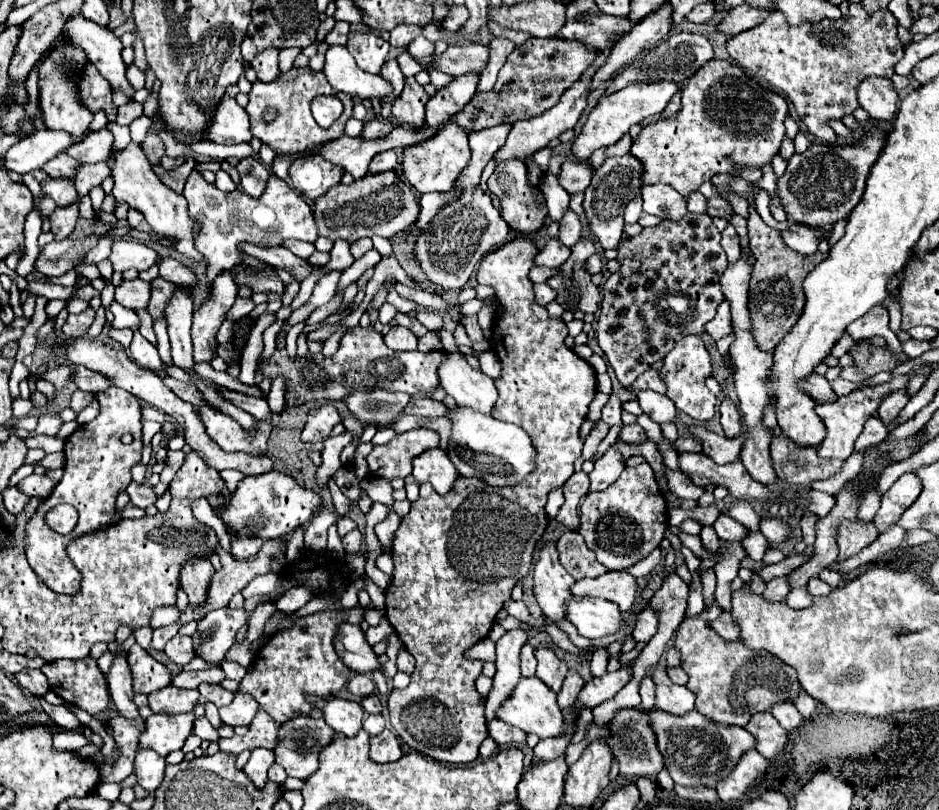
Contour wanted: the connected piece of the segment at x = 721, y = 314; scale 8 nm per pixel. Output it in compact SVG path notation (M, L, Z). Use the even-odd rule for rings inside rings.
M726 300L718 306L718 314L716 314L708 324L706 324L706 332L708 332L714 340L720 340L720 338L732 334L732 324L730 324L730 306L728 306Z

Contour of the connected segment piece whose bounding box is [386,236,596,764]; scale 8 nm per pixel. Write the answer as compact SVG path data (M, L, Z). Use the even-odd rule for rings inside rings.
M518 236L490 252L480 262L476 274L478 284L492 286L496 292L496 316L490 342L502 364L502 374L494 380L498 400L492 416L512 422L528 432L536 448L534 472L530 472L522 484L502 488L490 486L484 480L460 476L446 496L434 492L430 484L420 484L420 498L412 504L408 516L402 518L392 540L394 574L386 588L386 618L404 648L414 656L416 670L404 690L392 690L388 696L390 724L410 748L438 762L466 764L476 760L478 748L488 736L484 702L474 686L484 662L468 660L464 652L488 636L502 604L510 600L510 590L528 574L536 542L542 538L548 524L544 510L548 492L564 486L564 482L574 474L574 460L582 454L584 444L580 438L580 426L586 420L588 406L596 394L594 368L564 344L564 338L568 336L566 324L560 318L550 316L546 306L540 306L534 298L534 284L528 278L528 272L534 266L536 252L538 244L532 236Z

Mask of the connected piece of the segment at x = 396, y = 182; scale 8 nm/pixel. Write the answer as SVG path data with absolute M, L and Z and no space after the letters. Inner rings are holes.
M392 170L364 176L352 184L336 184L330 192L322 194L322 198L314 200L314 220L320 236L330 240L344 238L348 242L356 242L364 236L384 236L392 238L406 226L410 226L418 218L418 192L404 184Z

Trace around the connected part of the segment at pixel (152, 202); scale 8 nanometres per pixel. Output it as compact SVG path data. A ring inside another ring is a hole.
M130 142L124 150L118 150L112 154L112 178L114 178L114 198L118 202L124 202L128 204L130 208L136 208L144 214L146 222L152 226L152 230L158 234L158 236L168 236L168 238L174 238L176 244L174 248L178 252L182 252L184 256L192 258L192 260L202 260L204 258L196 252L194 248L194 240L192 240L192 230L196 230L196 222L188 216L188 204L186 204L186 198L172 192L168 186L164 186L160 182L160 178L152 172L152 166L144 154L144 150L140 148L140 144L136 142Z

